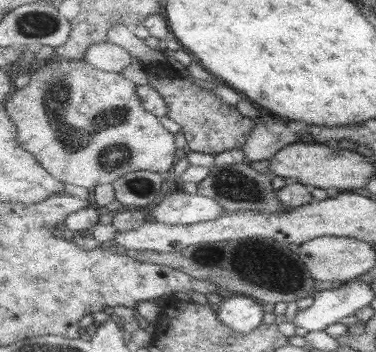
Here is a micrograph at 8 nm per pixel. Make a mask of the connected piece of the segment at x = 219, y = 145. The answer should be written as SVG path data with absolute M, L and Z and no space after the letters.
M168 61L144 66L147 84L156 88L168 101L167 116L180 125L180 133L187 140L190 151L217 155L228 150L245 147L250 135L256 129L256 120L242 116L236 109L236 105L227 103L214 91L204 89L194 81L187 79Z

